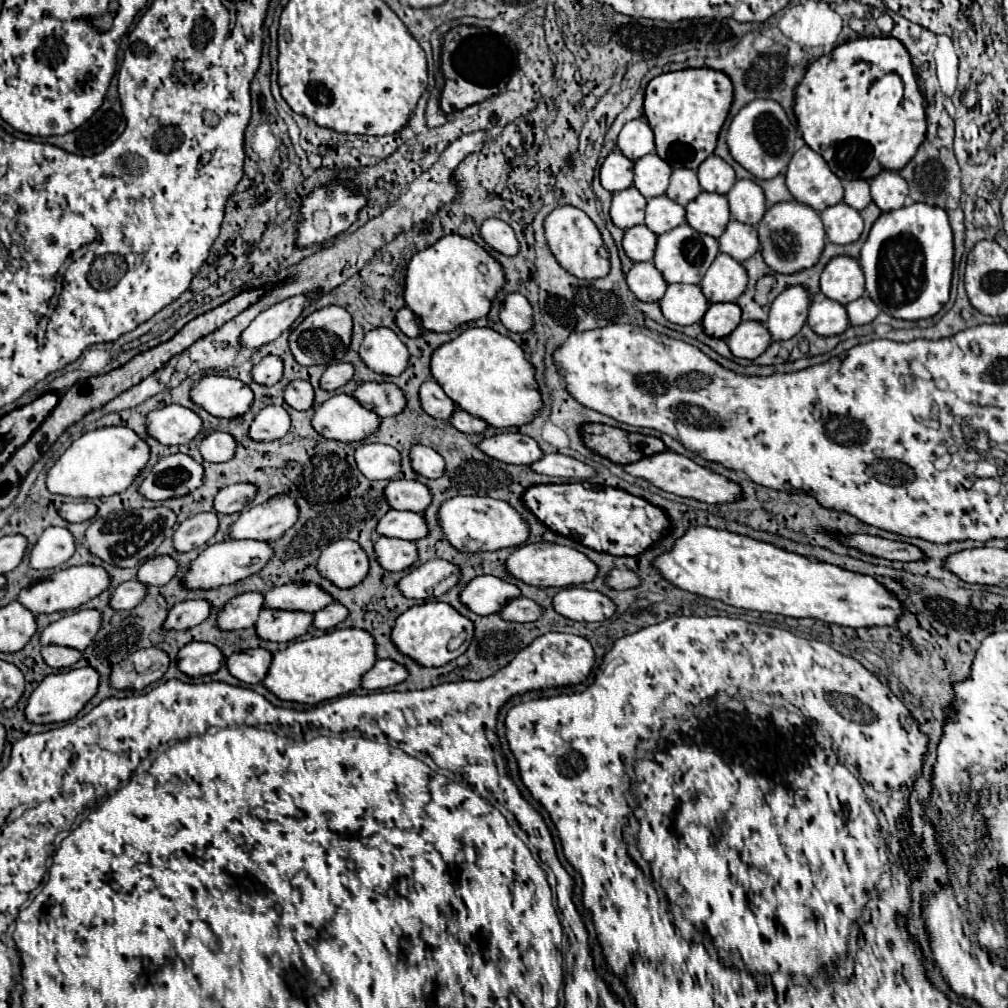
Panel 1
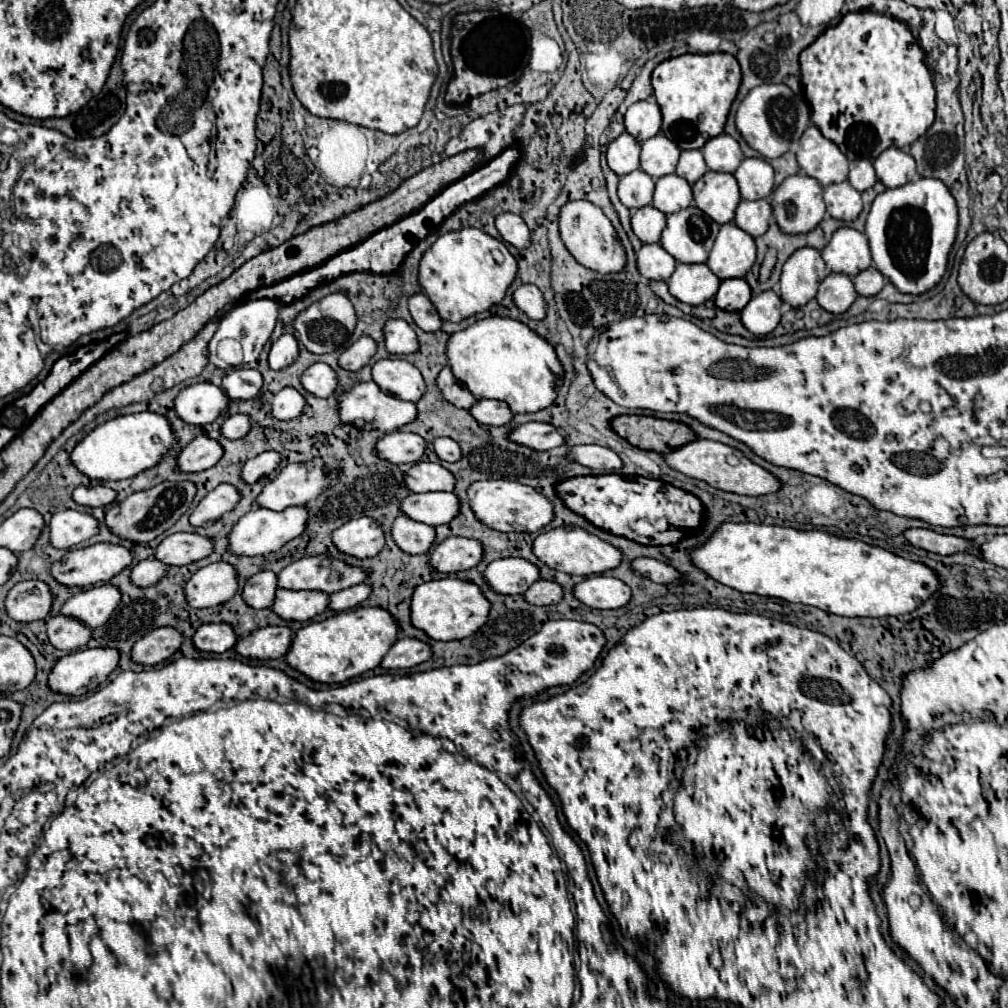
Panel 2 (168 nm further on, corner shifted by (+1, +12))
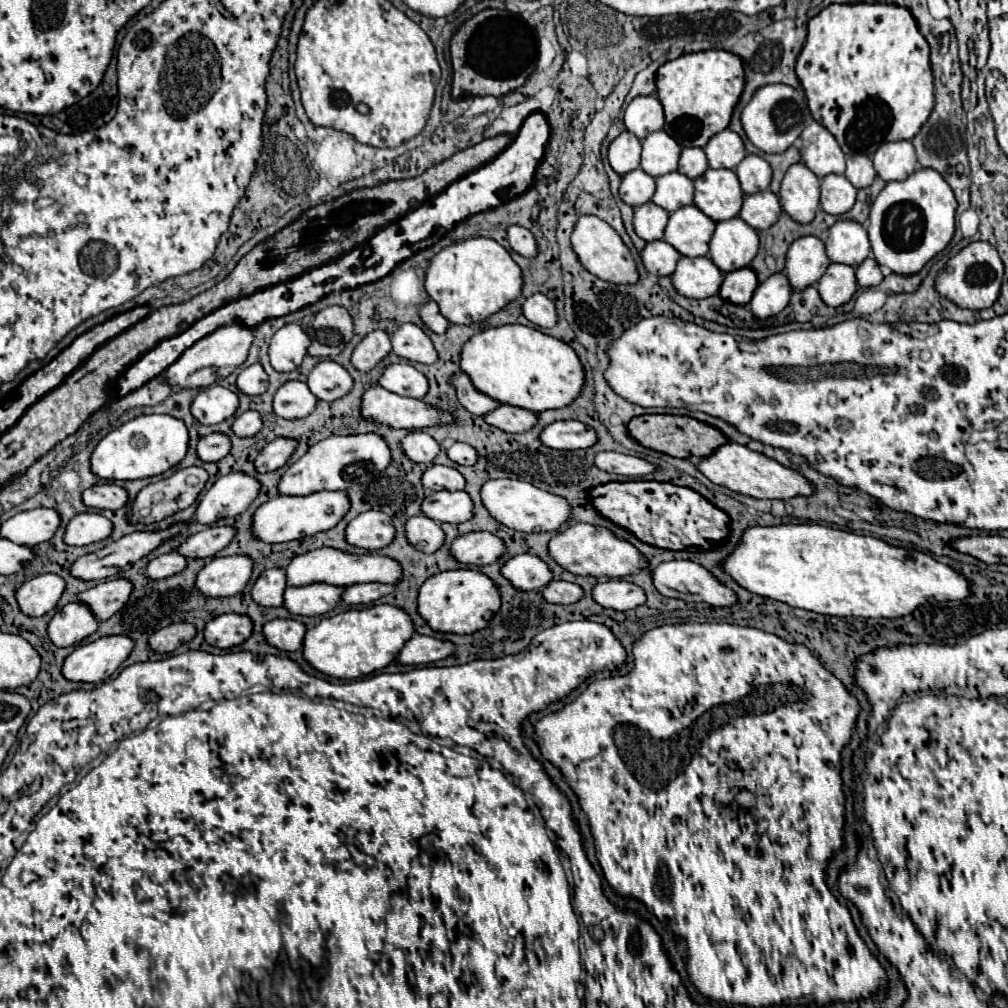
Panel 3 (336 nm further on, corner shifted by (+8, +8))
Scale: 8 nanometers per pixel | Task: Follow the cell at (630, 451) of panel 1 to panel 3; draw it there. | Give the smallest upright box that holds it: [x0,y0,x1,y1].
[628,415,728,457]

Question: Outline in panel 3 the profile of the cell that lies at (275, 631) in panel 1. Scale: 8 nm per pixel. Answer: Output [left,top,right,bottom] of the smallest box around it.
[284,583,342,615]

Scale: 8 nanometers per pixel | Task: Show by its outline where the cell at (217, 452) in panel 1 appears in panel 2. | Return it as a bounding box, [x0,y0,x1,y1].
[221,415,251,439]

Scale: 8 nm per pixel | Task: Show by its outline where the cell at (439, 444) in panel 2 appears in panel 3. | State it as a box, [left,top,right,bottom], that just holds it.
[446,443,476,465]

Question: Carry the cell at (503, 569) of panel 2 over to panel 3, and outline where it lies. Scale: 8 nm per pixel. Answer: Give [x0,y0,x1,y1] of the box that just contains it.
[500,555,552,591]

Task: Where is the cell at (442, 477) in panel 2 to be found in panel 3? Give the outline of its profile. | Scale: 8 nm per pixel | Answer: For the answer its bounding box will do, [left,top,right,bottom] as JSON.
[420,465,466,491]

